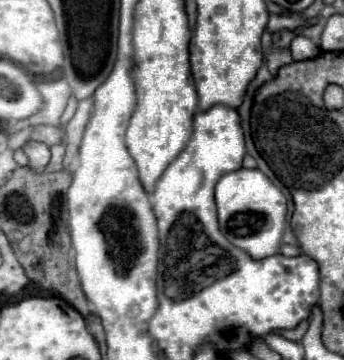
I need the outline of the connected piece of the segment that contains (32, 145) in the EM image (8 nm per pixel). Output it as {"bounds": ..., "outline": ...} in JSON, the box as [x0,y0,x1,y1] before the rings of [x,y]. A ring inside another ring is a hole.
{"bounds":[22,141,50,171],"outline":[[[30,141],[26,147],[22,147],[24,153],[28,155],[30,159],[30,169],[34,171],[44,171],[46,169],[46,163],[50,159],[50,149],[44,145],[44,143],[36,143],[36,141]]]}

